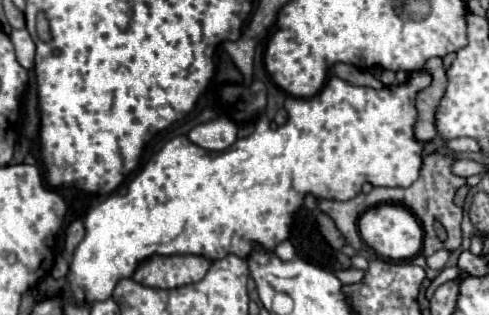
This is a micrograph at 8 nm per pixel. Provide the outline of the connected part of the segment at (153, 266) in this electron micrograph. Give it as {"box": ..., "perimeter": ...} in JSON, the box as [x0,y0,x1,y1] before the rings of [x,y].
{"box":[133,256,211,288],"perimeter":[[[153,256],[145,260],[133,280],[151,288],[179,288],[185,284],[199,282],[211,266],[209,258],[203,256]]]}

